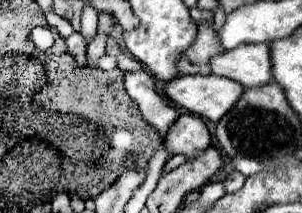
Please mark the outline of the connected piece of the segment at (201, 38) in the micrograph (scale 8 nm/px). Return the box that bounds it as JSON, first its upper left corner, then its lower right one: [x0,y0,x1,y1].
[177,20,223,74]

